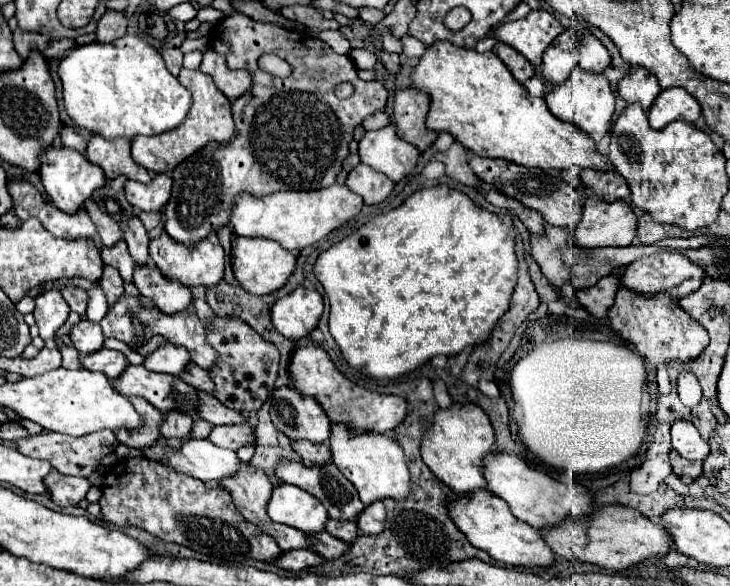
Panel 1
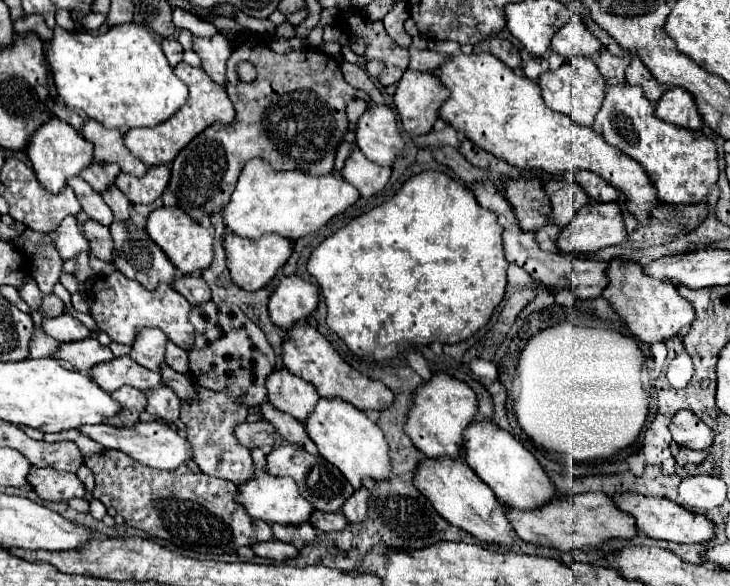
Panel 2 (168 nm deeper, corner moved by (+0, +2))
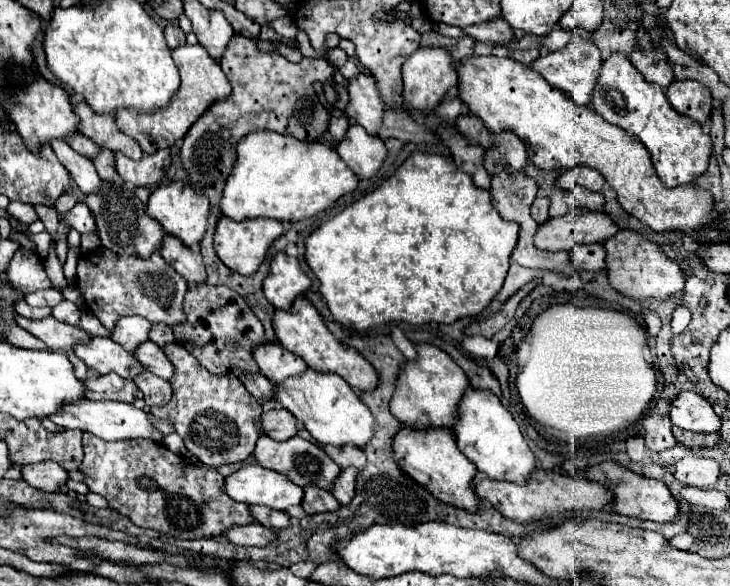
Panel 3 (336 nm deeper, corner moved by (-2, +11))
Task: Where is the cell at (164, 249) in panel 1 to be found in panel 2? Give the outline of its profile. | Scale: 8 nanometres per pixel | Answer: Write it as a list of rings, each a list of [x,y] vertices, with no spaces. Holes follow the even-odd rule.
[[[159,207],[147,219],[147,233],[155,245],[169,257],[169,261],[183,273],[191,275],[195,271],[203,271],[213,263],[213,227],[203,227],[191,221],[177,207]]]

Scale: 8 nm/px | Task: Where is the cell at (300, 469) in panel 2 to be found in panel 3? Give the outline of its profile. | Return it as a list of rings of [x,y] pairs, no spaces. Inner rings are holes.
[[[261,434],[259,440],[257,440],[257,446],[253,450],[253,456],[255,456],[255,460],[257,460],[259,466],[285,474],[297,486],[315,484],[319,488],[329,490],[331,484],[333,484],[333,480],[335,480],[335,476],[339,476],[339,472],[341,472],[341,468],[327,456],[327,452],[321,446],[317,446],[313,442],[307,442],[301,436],[293,436],[293,438],[285,440],[285,442],[277,442],[277,440]]]

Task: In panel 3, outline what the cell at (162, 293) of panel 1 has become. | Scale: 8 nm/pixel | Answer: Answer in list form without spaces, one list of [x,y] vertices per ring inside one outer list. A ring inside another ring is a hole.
[[[101,182],[99,192],[87,194],[85,204],[89,206],[91,214],[95,216],[95,226],[97,234],[103,242],[105,248],[109,248],[115,254],[123,256],[141,256],[149,258],[155,250],[161,248],[163,242],[163,226],[159,226],[147,212],[141,200],[135,196],[133,190],[125,188],[125,184],[115,184],[115,182]]]

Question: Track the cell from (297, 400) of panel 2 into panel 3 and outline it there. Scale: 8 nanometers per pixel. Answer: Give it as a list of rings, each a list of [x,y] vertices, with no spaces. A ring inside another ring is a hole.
[[[265,342],[257,348],[253,348],[253,358],[255,358],[261,374],[265,374],[275,384],[281,382],[283,378],[295,376],[295,374],[303,372],[303,368],[307,368],[307,364],[299,356],[293,356],[281,344],[271,344],[271,342]]]

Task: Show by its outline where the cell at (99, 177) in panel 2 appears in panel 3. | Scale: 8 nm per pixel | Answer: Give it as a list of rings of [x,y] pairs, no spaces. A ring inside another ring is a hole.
[[[75,132],[75,136],[67,136],[67,144],[87,158],[93,158],[99,152],[99,146],[89,138],[85,138],[81,132]]]

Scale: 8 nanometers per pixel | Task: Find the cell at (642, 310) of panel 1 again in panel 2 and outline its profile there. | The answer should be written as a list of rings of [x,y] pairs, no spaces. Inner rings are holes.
[[[613,259],[609,263],[607,275],[609,275],[609,285],[603,291],[603,297],[625,321],[631,335],[637,337],[639,341],[647,345],[657,341],[667,341],[671,337],[677,337],[685,325],[691,325],[695,321],[695,309],[689,305],[689,301],[685,301],[677,293],[677,285],[667,281],[653,281],[651,277],[645,277],[641,265],[633,261]]]

